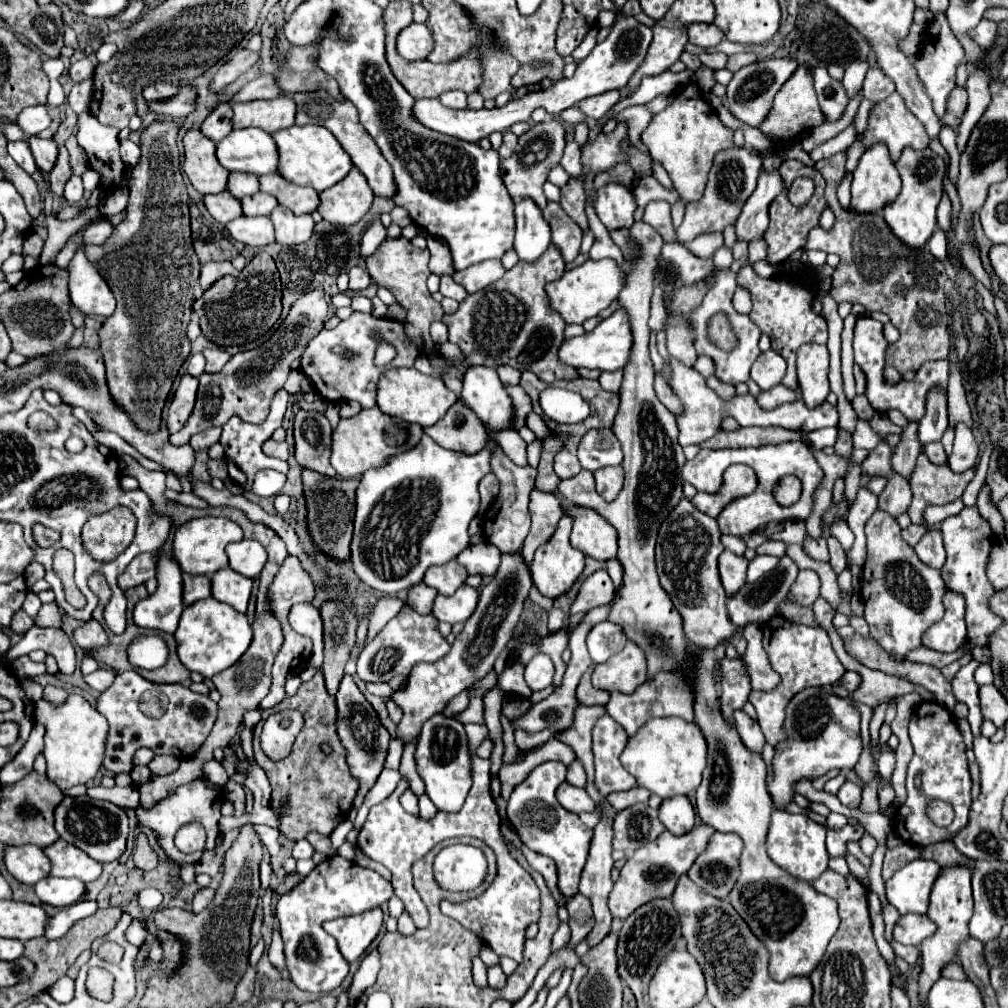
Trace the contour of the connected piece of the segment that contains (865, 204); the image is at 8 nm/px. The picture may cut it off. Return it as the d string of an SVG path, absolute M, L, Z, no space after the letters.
M874 144L862 154L852 180L852 204L856 212L876 212L900 192L900 176L886 152L886 144Z

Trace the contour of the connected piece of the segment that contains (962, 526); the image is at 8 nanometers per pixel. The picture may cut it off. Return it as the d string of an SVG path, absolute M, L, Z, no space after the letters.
M966 506L960 514L946 518L940 526L940 532L944 536L944 548L946 548L946 564L940 570L940 574L948 588L964 594L966 598L968 642L972 646L986 646L994 630L1002 626L1002 618L994 616L994 612L990 612L990 606L988 606L990 596L994 596L994 588L986 576L986 566L992 550L992 528L988 520L980 516L976 506Z

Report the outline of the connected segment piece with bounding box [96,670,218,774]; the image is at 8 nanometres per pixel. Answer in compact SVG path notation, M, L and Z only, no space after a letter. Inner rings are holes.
M122 672L116 676L114 684L106 688L96 702L96 710L108 720L110 732L106 736L106 752L104 752L104 766L110 772L130 772L132 770L132 756L138 748L148 746L154 754L170 754L176 758L190 758L194 752L204 744L206 736L212 730L216 720L216 702L210 696L196 694L182 684L154 684L144 680L140 674ZM146 690L158 690L168 696L168 710L160 718L148 718L140 712L138 702Z

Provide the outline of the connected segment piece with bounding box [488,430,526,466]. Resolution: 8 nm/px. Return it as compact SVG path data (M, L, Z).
M488 430L488 436L492 436L500 446L504 453L514 464L524 466L526 464L526 442L522 440L520 434L516 430Z

